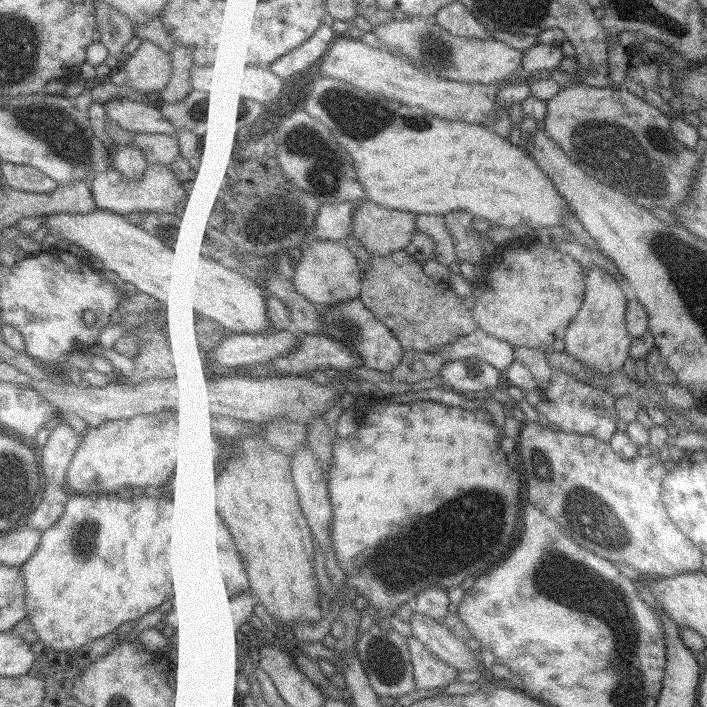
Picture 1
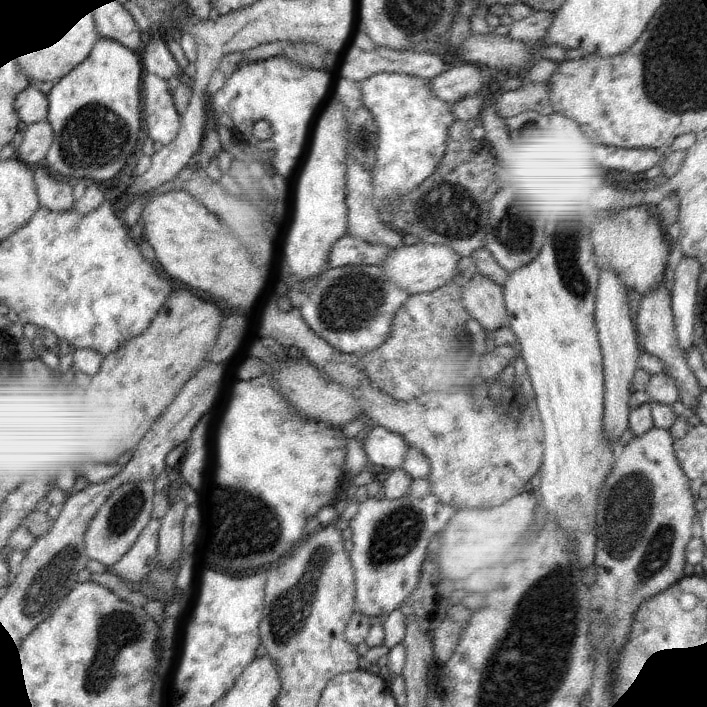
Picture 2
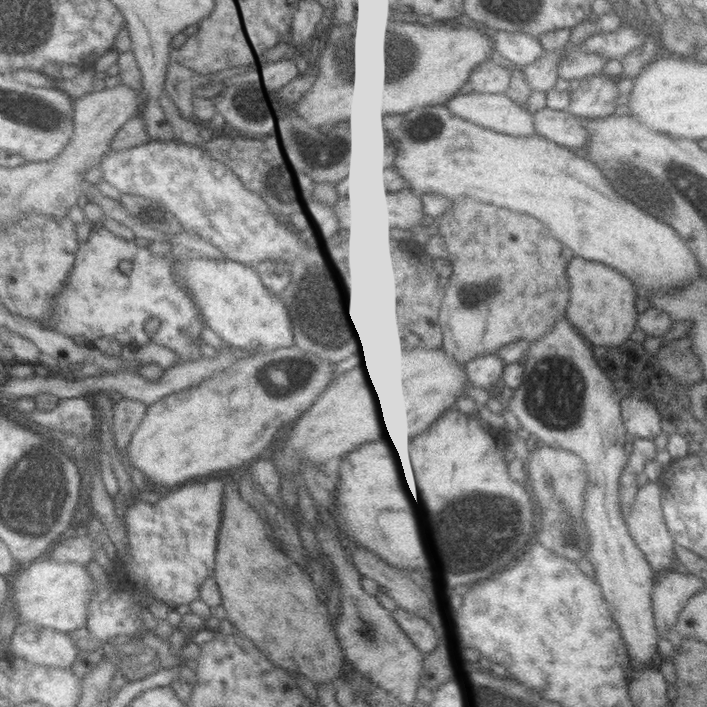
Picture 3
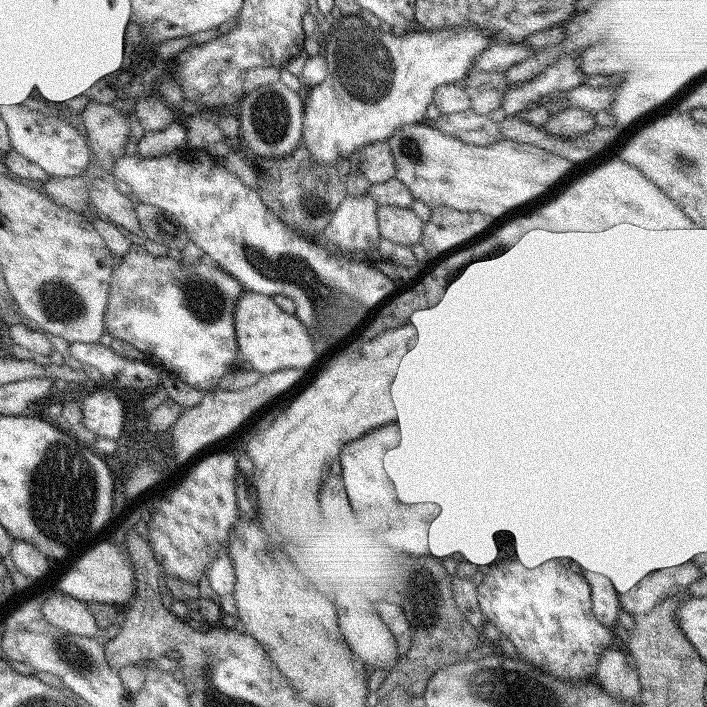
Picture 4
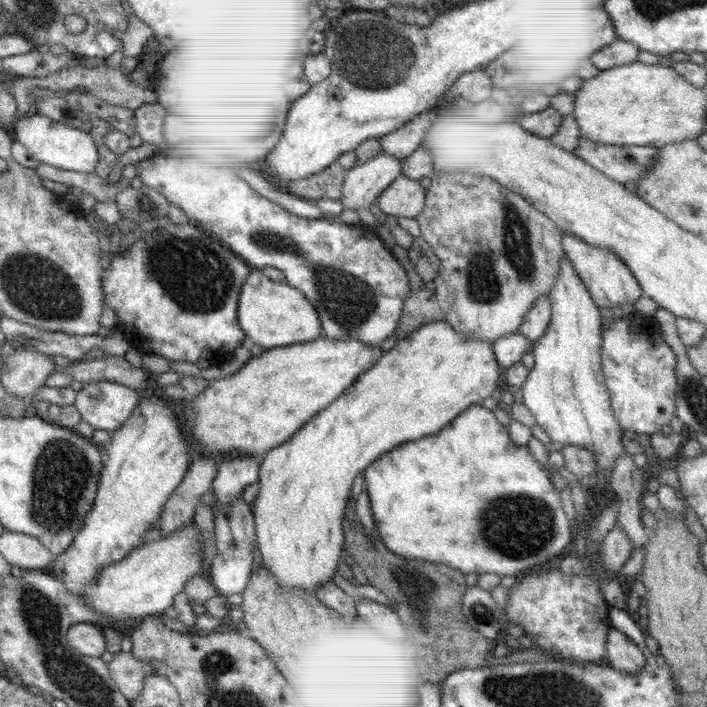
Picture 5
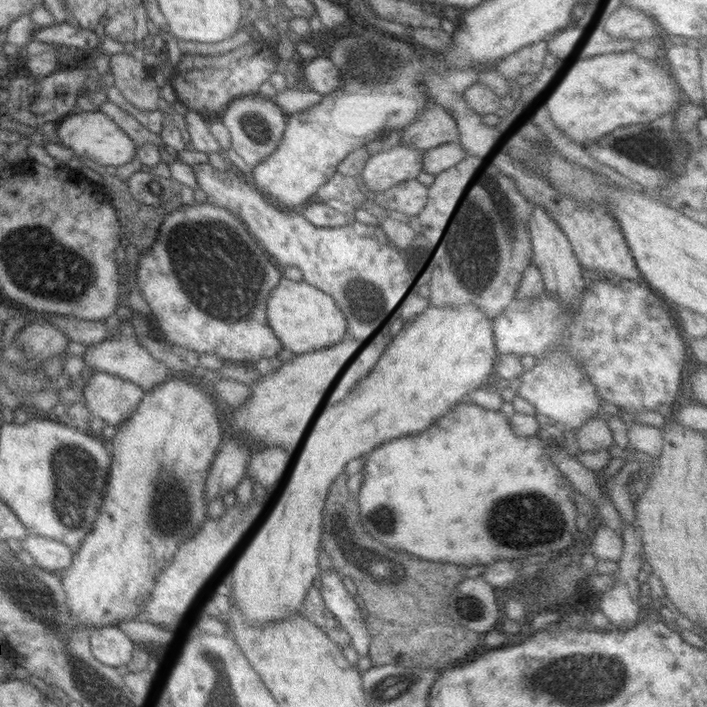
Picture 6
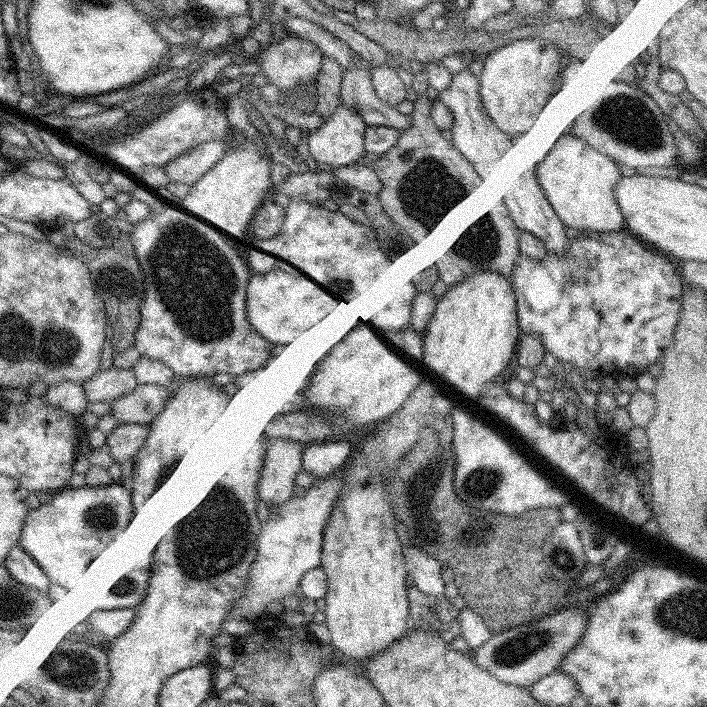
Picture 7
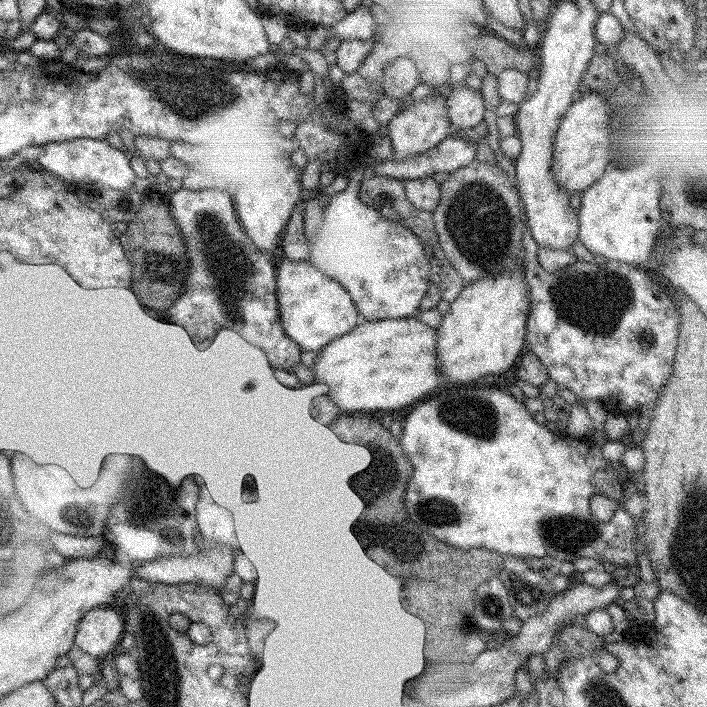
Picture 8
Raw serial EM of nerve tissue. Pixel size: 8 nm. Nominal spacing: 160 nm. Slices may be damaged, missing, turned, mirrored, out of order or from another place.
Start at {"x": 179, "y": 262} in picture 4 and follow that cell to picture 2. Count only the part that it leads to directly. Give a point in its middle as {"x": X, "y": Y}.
{"x": 303, "y": 103}

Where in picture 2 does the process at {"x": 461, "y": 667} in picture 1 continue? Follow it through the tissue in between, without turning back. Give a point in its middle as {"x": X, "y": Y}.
{"x": 168, "y": 551}

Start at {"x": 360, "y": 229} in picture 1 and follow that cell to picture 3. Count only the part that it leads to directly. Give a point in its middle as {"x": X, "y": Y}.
{"x": 401, "y": 210}

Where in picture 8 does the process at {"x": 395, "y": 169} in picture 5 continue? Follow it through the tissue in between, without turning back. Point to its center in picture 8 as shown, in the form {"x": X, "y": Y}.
{"x": 422, "y": 126}

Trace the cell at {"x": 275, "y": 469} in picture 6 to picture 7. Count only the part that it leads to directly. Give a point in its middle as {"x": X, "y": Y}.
{"x": 324, "y": 458}

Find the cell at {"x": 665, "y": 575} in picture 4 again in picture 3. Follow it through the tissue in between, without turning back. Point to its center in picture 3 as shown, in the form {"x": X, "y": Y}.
{"x": 671, "y": 590}

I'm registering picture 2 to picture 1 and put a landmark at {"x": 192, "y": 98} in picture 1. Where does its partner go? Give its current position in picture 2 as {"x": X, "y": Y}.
{"x": 529, "y": 107}

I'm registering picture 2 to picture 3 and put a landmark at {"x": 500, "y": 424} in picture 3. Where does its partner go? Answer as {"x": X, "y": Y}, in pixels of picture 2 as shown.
{"x": 349, "y": 498}

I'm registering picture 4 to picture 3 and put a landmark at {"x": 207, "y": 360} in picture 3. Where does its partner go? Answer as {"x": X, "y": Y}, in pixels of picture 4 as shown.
{"x": 226, "y": 380}

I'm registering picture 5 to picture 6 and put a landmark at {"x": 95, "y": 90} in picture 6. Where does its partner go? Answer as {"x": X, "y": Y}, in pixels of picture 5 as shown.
{"x": 64, "y": 101}

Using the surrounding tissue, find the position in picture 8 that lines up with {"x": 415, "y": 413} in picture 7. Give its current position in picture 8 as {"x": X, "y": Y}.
{"x": 362, "y": 425}

